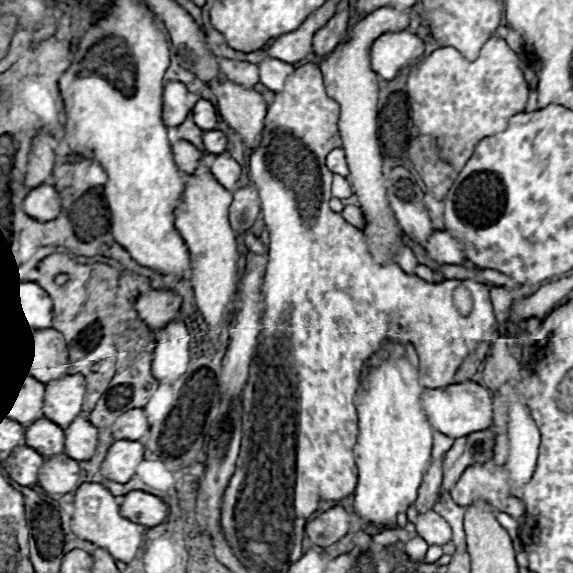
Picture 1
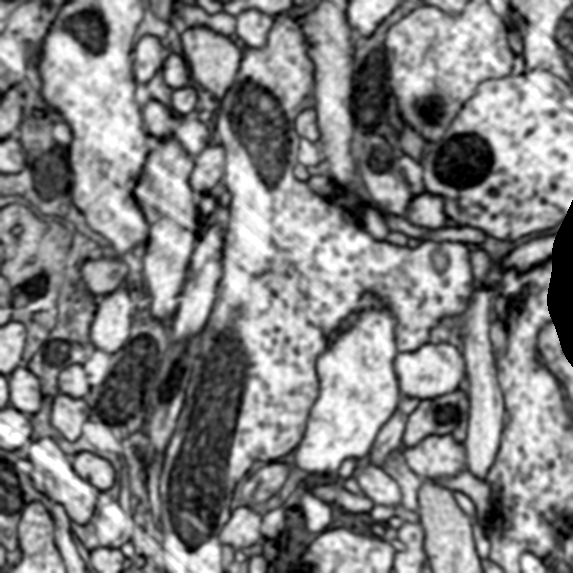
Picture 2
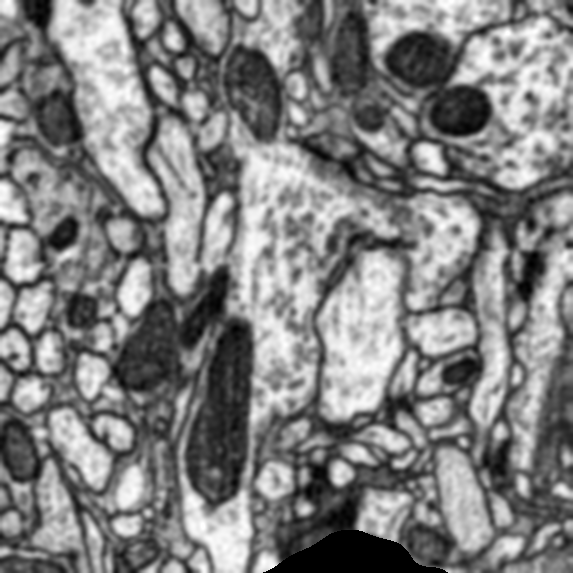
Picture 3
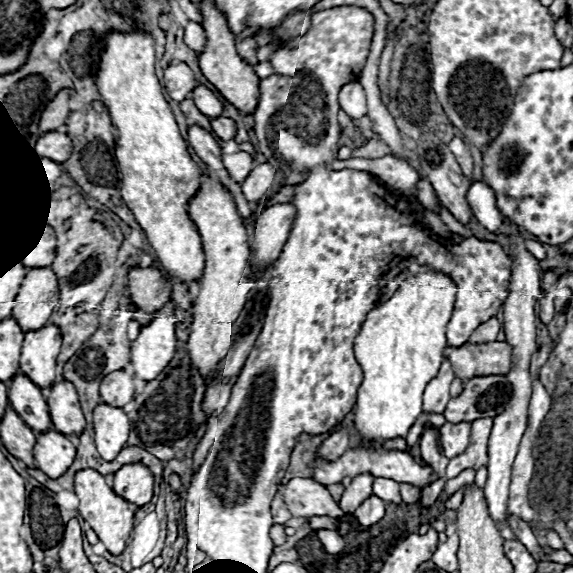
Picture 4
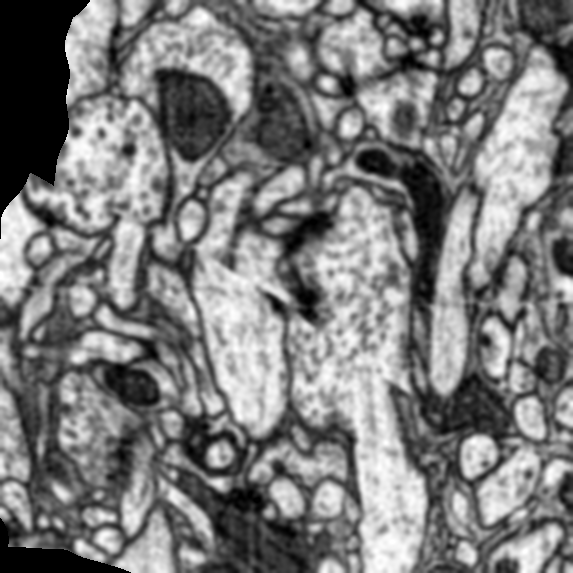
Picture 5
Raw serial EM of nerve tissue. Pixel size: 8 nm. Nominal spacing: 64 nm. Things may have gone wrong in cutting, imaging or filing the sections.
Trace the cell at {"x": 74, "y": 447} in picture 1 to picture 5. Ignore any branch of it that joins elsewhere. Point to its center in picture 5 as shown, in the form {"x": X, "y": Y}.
{"x": 571, "y": 405}

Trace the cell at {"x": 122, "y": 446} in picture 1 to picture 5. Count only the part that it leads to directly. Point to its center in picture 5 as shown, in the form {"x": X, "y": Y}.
{"x": 528, "y": 411}

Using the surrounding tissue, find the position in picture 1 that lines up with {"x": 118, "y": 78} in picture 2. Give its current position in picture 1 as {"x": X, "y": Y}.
{"x": 151, "y": 121}

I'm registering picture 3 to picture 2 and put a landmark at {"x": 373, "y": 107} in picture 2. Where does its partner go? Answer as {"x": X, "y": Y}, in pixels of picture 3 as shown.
{"x": 353, "y": 65}

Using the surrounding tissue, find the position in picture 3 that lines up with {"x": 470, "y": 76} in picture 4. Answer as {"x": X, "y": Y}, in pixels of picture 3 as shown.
{"x": 409, "y": 45}

